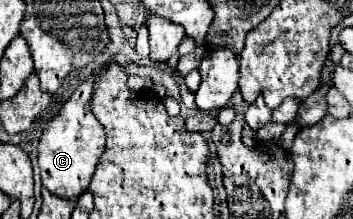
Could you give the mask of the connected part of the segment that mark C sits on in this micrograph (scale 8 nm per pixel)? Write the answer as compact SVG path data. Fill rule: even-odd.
M108 65L96 67L94 73L72 93L72 97L62 105L58 115L52 117L46 129L42 131L38 143L38 165L42 171L42 185L50 193L58 193L58 197L76 199L82 191L86 191L92 173L104 153L104 129L100 121L92 115L90 97L94 91L94 81L98 81L100 73L106 69Z

